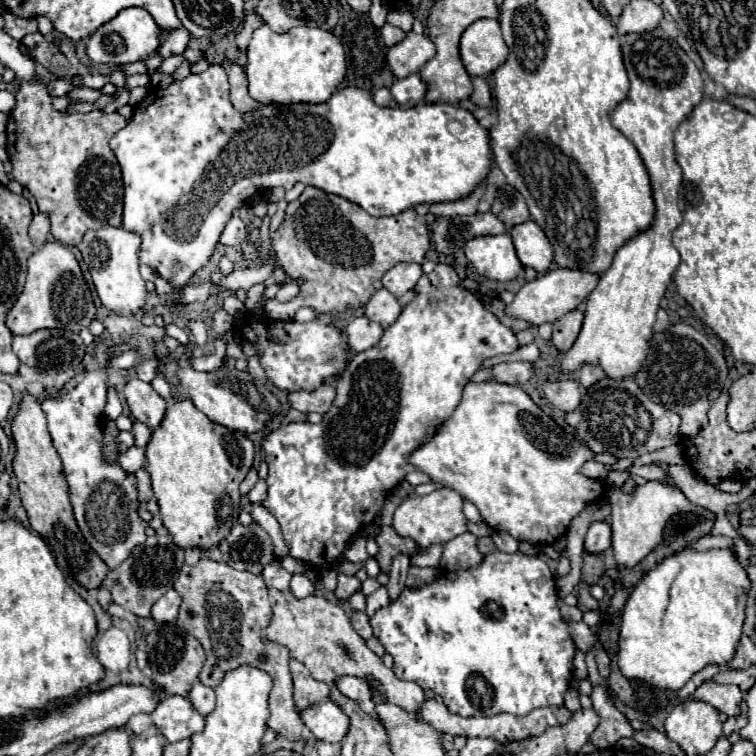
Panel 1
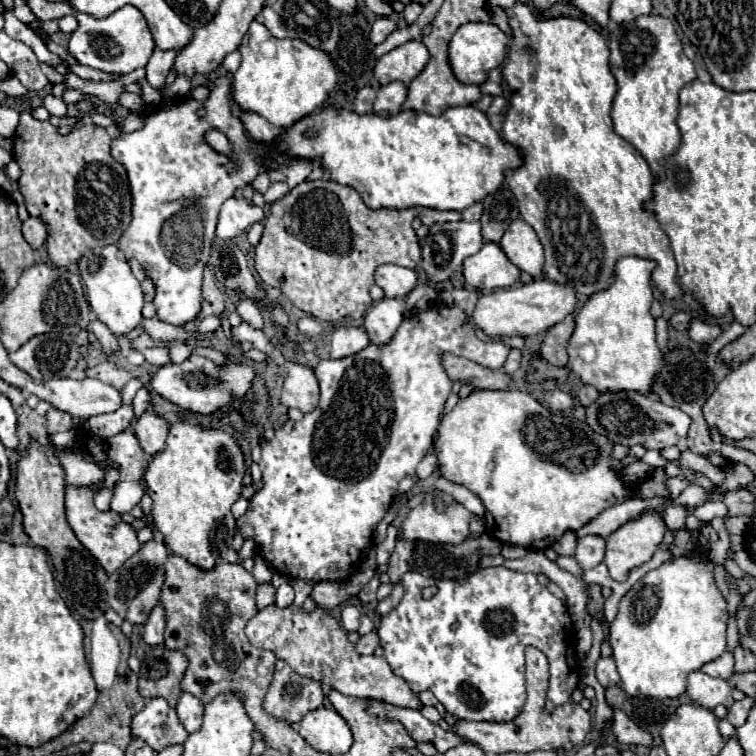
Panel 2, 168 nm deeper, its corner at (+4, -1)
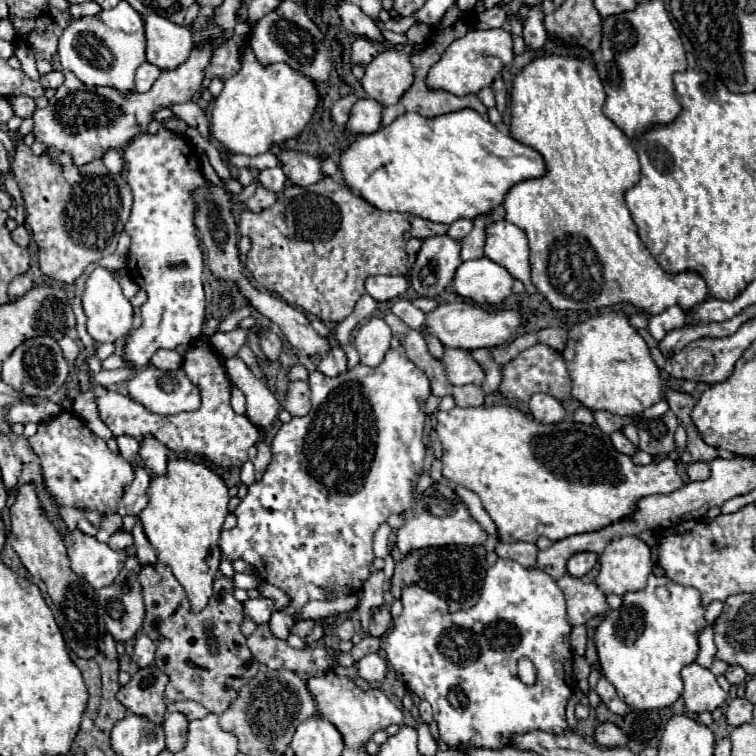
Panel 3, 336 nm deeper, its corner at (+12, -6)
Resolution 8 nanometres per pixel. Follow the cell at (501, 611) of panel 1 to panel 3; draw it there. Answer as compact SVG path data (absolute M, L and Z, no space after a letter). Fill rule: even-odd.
M498 558L498 562L494 566L490 566L488 572L486 572L484 590L482 590L482 596L480 596L478 604L472 606L472 608L468 608L468 610L458 610L458 612L452 614L448 610L448 604L442 598L438 598L436 594L432 594L428 590L416 588L416 584L404 588L404 592L402 592L402 604L404 604L402 614L394 620L394 626L384 636L384 650L386 650L388 664L400 674L400 680L404 680L422 700L428 700L432 704L432 708L434 708L434 722L438 724L440 738L450 748L492 748L492 750L500 750L500 748L506 748L510 744L510 738L514 734L524 734L524 732L532 732L532 730L554 732L554 734L564 734L566 732L564 730L566 728L564 710L566 710L566 704L568 704L568 700L572 696L574 682L572 682L572 674L568 674L568 670L564 668L564 662L572 660L572 648L570 648L570 640L568 640L572 626L570 626L570 622L566 618L564 594L560 592L560 588L556 586L556 580L552 576L548 576L540 568L524 568L516 560ZM522 656L526 656L526 658L530 658L534 662L534 668L536 668L536 682L534 682L534 686L526 686L518 678L516 664L518 664L518 660Z

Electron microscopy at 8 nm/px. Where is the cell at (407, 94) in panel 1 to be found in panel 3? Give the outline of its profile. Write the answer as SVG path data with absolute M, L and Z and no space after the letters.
M372 98L358 100L350 110L350 120L346 122L346 130L352 136L360 134L372 134L380 128L380 116L382 116L382 104Z

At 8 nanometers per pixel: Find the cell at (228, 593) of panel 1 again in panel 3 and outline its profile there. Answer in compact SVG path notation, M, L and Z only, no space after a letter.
M164 564L144 566L138 574L138 582L146 606L140 632L156 644L156 666L168 676L164 696L172 702L194 700L204 704L212 714L222 714L236 698L236 692L256 676L260 666L246 646L246 636L240 632L244 616L242 604L232 594L232 578L220 576L214 580L214 594L208 606L198 614L190 612L184 588Z

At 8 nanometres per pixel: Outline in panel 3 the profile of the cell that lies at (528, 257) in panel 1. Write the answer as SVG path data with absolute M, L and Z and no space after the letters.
M498 220L486 226L486 246L484 256L504 266L516 280L522 280L528 294L536 288L530 282L530 248L526 234L512 222Z

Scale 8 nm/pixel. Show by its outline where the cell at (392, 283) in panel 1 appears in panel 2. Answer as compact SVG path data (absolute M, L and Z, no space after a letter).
M380 265L376 269L376 285L380 285L386 297L404 299L416 287L416 271L400 265Z

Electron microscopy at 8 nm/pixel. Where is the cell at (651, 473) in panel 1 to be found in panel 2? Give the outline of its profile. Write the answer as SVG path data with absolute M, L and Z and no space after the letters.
M668 477L666 481L666 487L668 487L668 493L672 499L676 499L686 487L688 487L688 481L684 477Z

